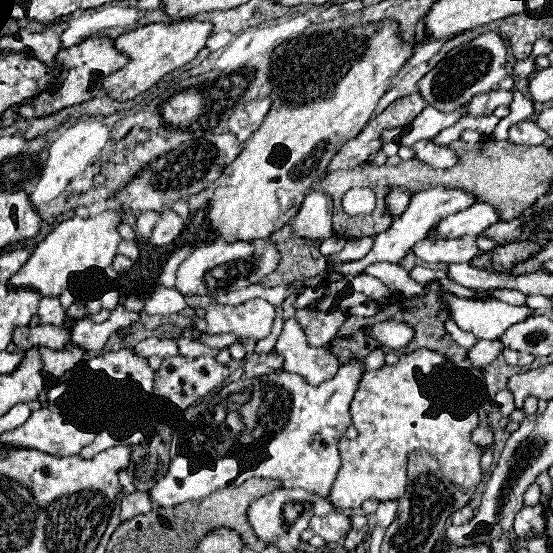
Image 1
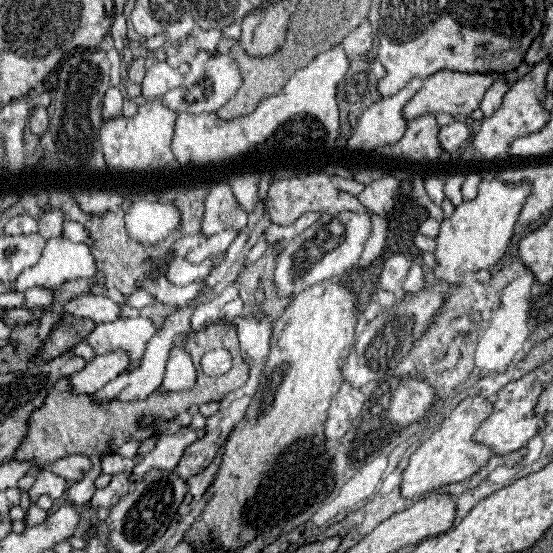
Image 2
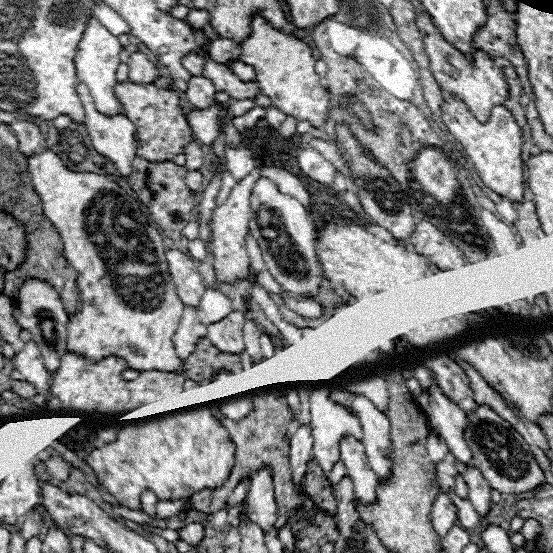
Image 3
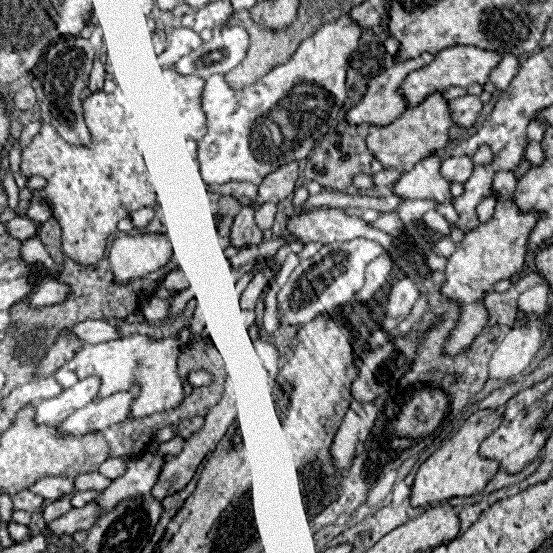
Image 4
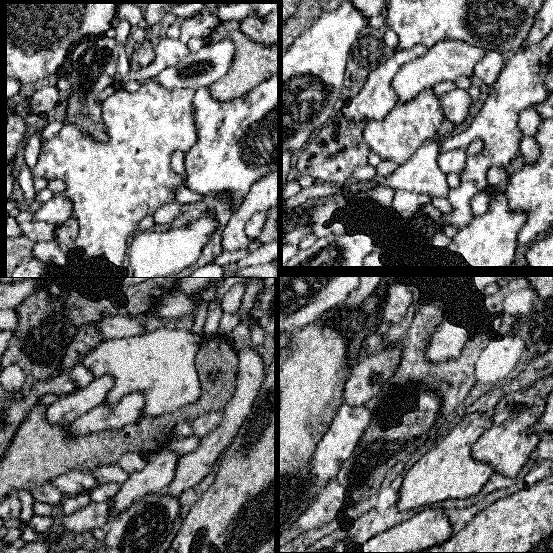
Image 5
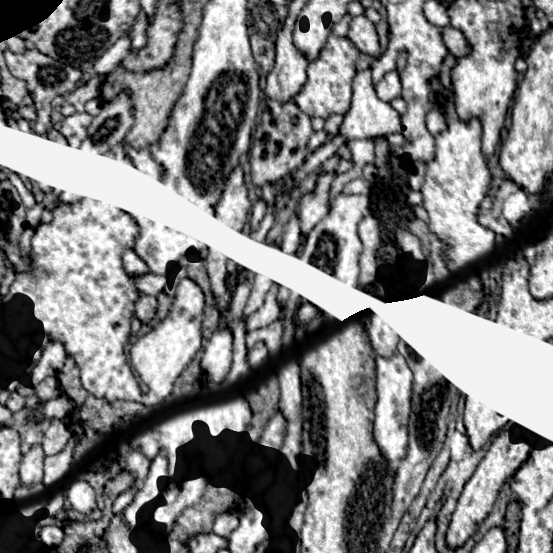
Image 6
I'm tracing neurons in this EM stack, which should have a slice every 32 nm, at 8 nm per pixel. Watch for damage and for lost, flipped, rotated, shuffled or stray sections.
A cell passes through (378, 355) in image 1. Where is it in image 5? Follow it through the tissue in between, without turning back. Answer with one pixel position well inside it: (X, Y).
(165, 215)

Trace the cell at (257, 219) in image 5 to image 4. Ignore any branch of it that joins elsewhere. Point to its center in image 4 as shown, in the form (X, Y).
(265, 216)

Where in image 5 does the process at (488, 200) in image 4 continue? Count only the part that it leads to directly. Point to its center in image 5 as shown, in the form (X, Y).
(481, 204)

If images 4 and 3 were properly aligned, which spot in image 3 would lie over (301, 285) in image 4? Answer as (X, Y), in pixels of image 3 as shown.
(288, 270)

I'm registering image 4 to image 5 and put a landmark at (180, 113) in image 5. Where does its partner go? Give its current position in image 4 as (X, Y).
(194, 103)

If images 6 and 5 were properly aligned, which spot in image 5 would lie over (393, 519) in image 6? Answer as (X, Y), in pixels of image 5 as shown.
(287, 536)

